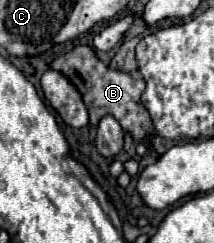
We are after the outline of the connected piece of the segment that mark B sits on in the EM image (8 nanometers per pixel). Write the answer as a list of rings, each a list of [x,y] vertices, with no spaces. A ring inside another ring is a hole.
[[[77,45],[69,53],[59,55],[49,67],[55,71],[61,71],[79,89],[79,93],[83,95],[83,103],[87,105],[87,111],[89,111],[89,123],[93,127],[99,123],[103,115],[113,115],[117,117],[121,127],[127,133],[131,133],[135,139],[145,139],[147,135],[153,133],[151,117],[141,103],[141,93],[145,89],[145,81],[141,77],[111,69],[87,45]]]

